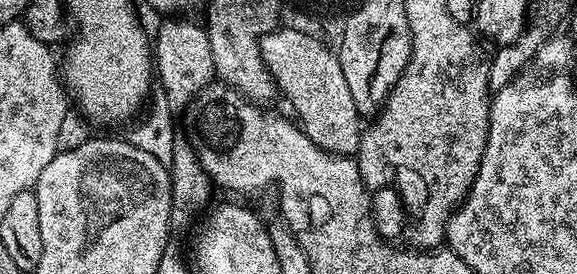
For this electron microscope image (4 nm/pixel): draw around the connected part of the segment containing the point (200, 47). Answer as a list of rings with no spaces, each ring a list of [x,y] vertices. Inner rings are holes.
[[[185,17],[166,18],[169,20],[158,29],[157,35],[155,31],[155,71],[160,90],[174,109],[188,108],[193,98],[214,82],[217,73],[208,30],[193,19],[181,18]]]

